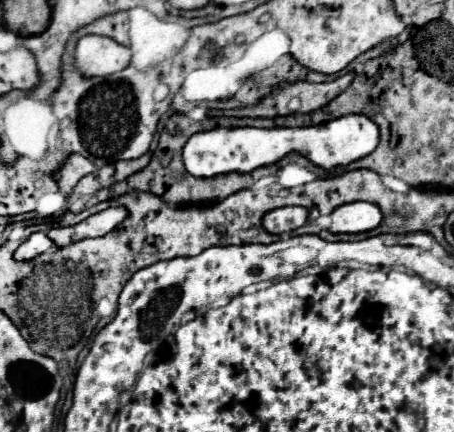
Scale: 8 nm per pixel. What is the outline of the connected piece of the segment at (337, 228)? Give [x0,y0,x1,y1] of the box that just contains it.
[332,201,382,233]

